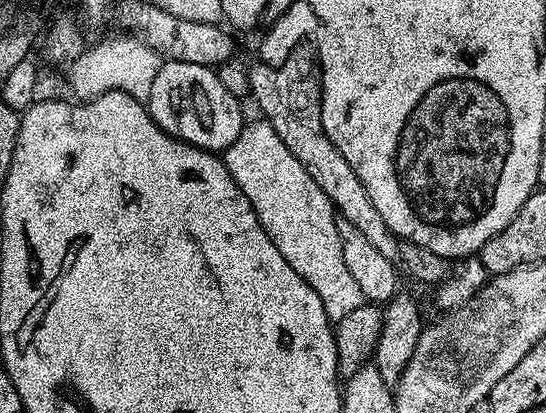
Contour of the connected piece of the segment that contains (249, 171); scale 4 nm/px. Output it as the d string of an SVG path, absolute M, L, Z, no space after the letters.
M265 119L243 124L240 135L224 150L224 160L232 179L244 191L256 219L288 259L292 271L320 295L324 311L331 323L344 319L344 315L356 311L356 307L367 304L359 285L352 279L344 263L344 251L340 251L339 218L328 195L317 186L304 164L292 155L276 131Z

